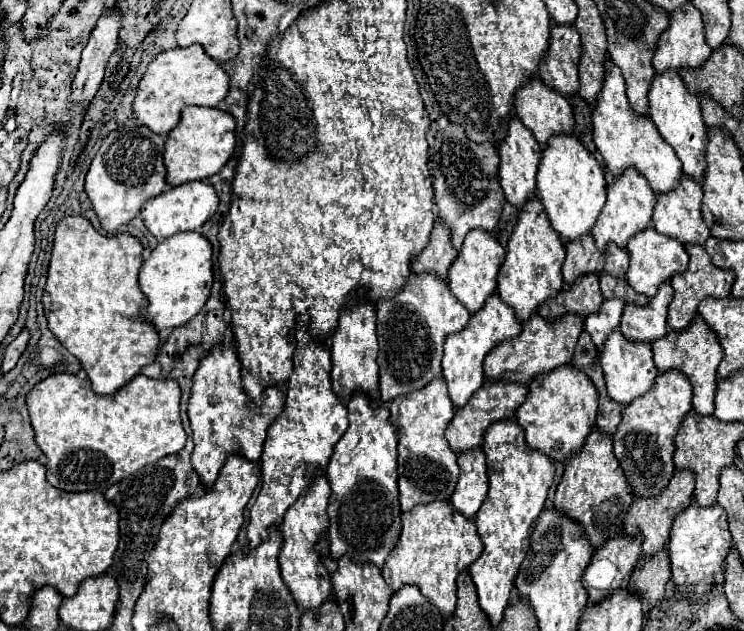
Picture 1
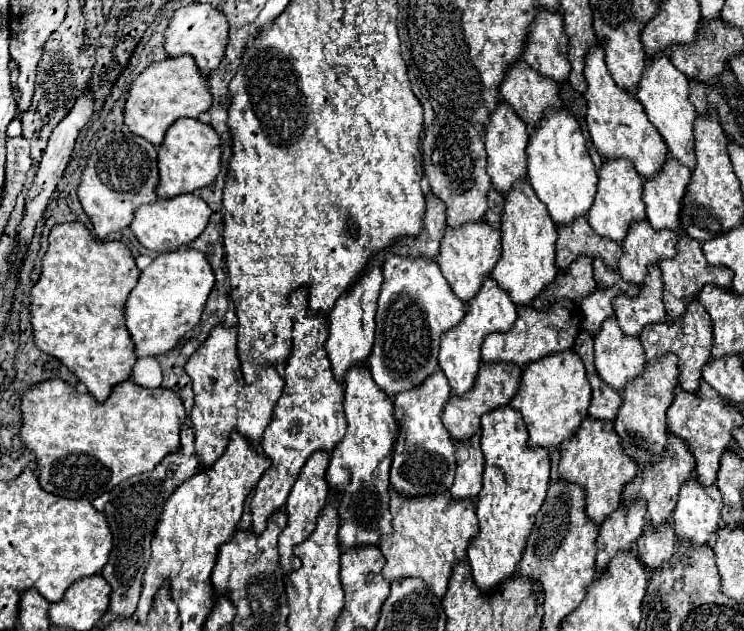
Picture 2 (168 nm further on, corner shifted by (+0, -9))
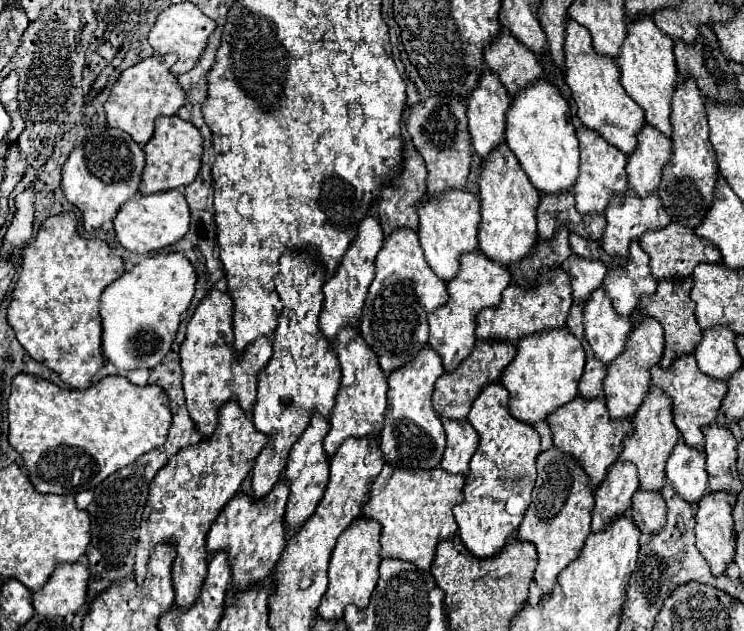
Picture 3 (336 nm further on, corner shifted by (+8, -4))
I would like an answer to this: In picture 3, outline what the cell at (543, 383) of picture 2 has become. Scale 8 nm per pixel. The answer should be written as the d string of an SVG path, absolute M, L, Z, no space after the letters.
M568 327L546 329L542 333L522 337L516 343L516 349L518 353L504 369L500 381L510 391L510 413L516 419L532 425L536 421L544 421L548 413L566 405L578 395L578 381L582 377L586 357L580 341L570 333Z

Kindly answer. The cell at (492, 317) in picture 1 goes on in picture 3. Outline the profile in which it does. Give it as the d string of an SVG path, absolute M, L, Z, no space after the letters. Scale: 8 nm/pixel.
M474 251L474 253L464 253L464 257L460 257L460 271L454 279L450 279L446 283L448 287L448 303L444 303L442 307L434 309L428 313L428 323L430 323L430 347L442 357L444 361L444 369L446 371L454 371L474 349L476 343L476 315L480 309L484 307L494 307L498 305L502 291L510 285L510 271L506 269L506 265L498 263L498 261L490 261L482 251Z

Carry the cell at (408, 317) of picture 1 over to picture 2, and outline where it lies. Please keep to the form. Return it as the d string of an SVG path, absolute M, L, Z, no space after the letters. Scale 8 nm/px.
M390 256L382 264L384 282L376 312L376 340L368 366L374 382L394 398L400 392L420 386L438 370L440 334L454 328L466 316L464 304L452 294L436 262L426 258Z

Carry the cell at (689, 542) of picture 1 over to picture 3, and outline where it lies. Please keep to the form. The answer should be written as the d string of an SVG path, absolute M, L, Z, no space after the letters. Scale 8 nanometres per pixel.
M678 443L666 461L666 477L688 503L696 503L708 491L704 453Z

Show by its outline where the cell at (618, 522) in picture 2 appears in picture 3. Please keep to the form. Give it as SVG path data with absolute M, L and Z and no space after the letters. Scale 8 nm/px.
M628 461L610 465L606 479L596 489L596 507L592 511L592 531L604 529L614 517L626 513L632 495L638 489L638 475Z

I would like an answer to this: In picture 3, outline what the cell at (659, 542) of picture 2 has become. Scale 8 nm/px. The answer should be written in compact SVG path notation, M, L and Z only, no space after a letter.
M638 489L630 507L630 515L644 533L658 533L666 523L666 503L662 493L646 493Z

